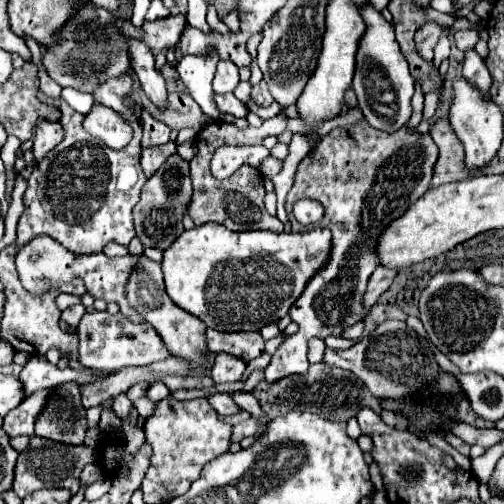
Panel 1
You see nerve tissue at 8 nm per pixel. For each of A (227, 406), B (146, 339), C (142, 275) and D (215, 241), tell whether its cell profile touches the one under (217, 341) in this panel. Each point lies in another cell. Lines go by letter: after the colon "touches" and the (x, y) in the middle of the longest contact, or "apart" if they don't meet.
A: apart
B: apart
C: touches (205, 339)
D: touches (232, 331)

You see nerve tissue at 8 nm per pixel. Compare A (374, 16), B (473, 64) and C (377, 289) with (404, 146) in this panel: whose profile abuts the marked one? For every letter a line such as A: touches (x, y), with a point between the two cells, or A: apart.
A: touches (382, 129)
B: apart
C: touches (366, 289)

